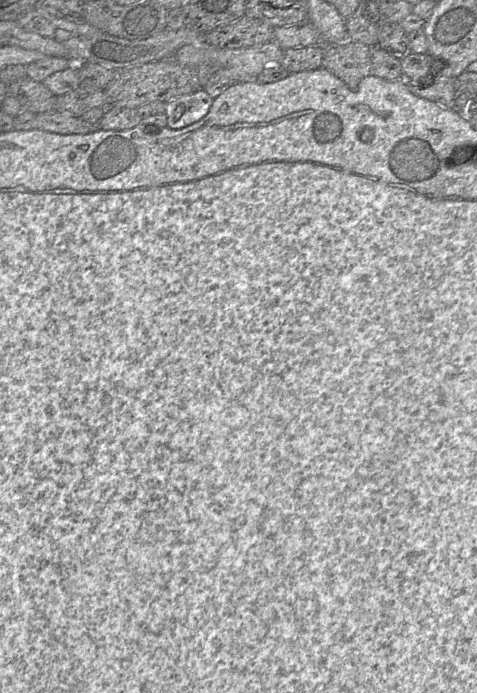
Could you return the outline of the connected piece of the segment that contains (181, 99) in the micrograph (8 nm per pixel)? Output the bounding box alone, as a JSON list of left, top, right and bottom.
[166,90,215,130]

